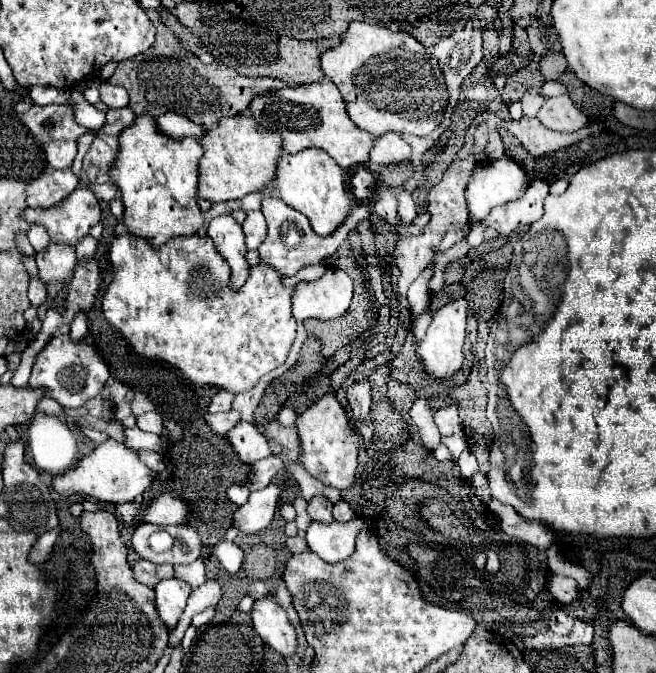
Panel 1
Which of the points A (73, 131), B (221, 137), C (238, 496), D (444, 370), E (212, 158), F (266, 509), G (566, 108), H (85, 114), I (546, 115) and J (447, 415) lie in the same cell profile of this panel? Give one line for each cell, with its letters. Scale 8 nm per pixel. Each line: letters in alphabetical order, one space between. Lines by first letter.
A
B E
C
D
F
G I
H
J

